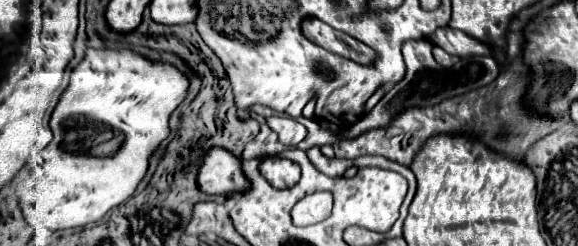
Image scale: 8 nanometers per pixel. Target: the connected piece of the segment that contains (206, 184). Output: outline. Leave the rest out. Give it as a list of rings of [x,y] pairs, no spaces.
[[[220,146],[204,152],[196,180],[200,190],[206,194],[228,196],[232,192],[242,192],[248,188],[248,182],[240,168],[240,160]]]

